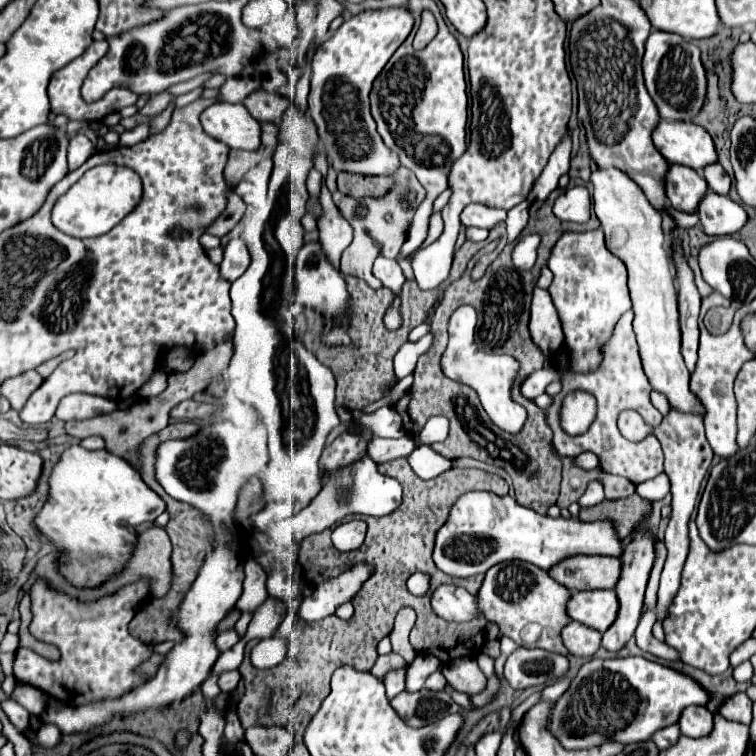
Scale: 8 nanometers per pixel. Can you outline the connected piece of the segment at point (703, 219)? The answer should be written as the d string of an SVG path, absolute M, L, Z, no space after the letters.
M707 192L697 206L699 226L709 236L729 236L741 230L747 222L747 212L741 204L729 200L727 196L719 196L715 192Z

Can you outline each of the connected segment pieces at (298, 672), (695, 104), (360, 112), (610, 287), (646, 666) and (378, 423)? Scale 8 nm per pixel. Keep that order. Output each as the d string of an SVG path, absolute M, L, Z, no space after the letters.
M391 460L391 462L379 464L379 472L395 478L403 486L403 504L389 516L381 516L381 518L363 516L363 514L345 518L345 520L359 518L369 524L367 538L361 548L351 550L351 552L339 552L335 546L331 546L329 540L323 540L323 544L321 544L321 532L311 534L301 542L299 564L307 572L307 578L313 578L313 570L315 570L323 580L329 580L331 576L337 576L339 572L343 572L343 568L349 568L351 564L355 564L359 560L371 562L375 566L375 572L367 580L367 586L363 586L363 592L359 592L359 596L353 600L355 616L351 620L325 618L319 622L309 622L301 630L299 652L293 660L293 666L289 670L285 670L285 676L283 676L289 684L293 684L301 690L301 698L297 700L299 726L307 724L307 720L319 710L319 704L329 694L329 680L331 680L331 674L335 672L335 668L349 664L355 670L371 670L371 666L377 660L377 650L375 650L377 642L391 632L393 620L403 606L411 606L417 612L417 622L411 630L411 644L415 650L433 654L433 656L441 658L443 662L447 662L449 654L439 654L439 652L453 650L459 644L461 634L463 634L463 652L479 654L479 650L483 646L483 630L485 630L487 622L481 616L475 618L473 622L463 622L463 624L451 622L449 624L449 622L441 620L439 616L433 616L429 594L413 596L407 590L405 582L413 572L427 572L427 574L431 574L433 588L441 586L443 582L455 582L457 586L469 590L471 594L477 594L477 590L483 582L483 574L475 574L473 578L463 578L463 580L449 578L435 568L435 564L431 560L431 548L435 544L437 528L441 528L441 524L447 520L449 508L459 498L459 494L471 492L471 490L491 490L493 494L499 494L499 496L507 494L507 492L499 492L499 476L463 470L463 468L451 468L451 470L443 472L443 476L437 476L433 480L421 480L419 476L415 476L415 472L407 464L407 460Z
M653 30L651 36L647 38L643 56L643 76L647 92L653 98L661 120L689 122L701 110L707 90L707 78L699 56L701 56L699 48L677 34Z
M407 8L367 10L343 22L339 30L314 52L307 113L317 126L327 162L335 172L387 176L387 172L397 172L401 166L399 156L383 144L375 130L375 120L369 110L369 92L373 80L409 36L411 28L413 16Z
M601 228L591 232L563 232L551 250L547 266L553 272L549 294L559 312L565 342L571 348L571 368L589 372L599 366L599 344L611 336L611 328L615 328L623 312L631 310L627 268L605 248Z
M641 656L591 658L579 668L571 686L555 702L547 730L565 750L597 748L605 742L627 746L649 740L653 732L675 724L683 708L693 704L705 706L707 700L709 694L695 680Z
M381 406L373 414L365 414L359 410L352 410L351 414L359 424L369 426L375 432L375 436L381 436L381 438L405 436L403 426L401 426L401 416L391 406Z

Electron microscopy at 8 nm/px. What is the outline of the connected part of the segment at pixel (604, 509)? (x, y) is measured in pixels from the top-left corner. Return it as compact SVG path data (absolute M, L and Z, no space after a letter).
M637 494L623 498L623 500L605 500L599 506L593 508L581 508L579 520L583 522L595 522L595 520L611 520L617 536L621 540L627 540L627 536L631 536L631 532L635 530L635 526L639 522L643 522L651 512L651 504L643 498L639 498Z

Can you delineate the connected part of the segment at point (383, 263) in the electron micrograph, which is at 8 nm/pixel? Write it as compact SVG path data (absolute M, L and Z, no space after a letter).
M379 256L379 258L375 260L373 272L375 272L375 276L383 282L383 286L387 286L387 288L393 292L395 300L399 300L401 286L403 286L403 282L405 282L405 276L403 276L403 272L401 272L401 268L399 268L399 262Z

